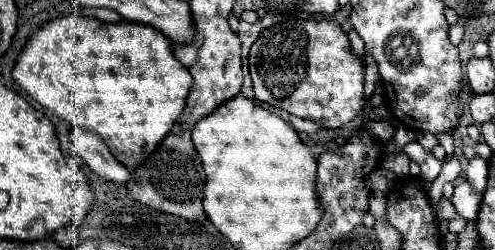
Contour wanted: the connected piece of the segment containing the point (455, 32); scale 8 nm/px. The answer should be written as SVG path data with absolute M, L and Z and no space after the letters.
M458 18L458 22L450 26L448 36L450 36L450 42L452 42L454 46L460 44L460 40L462 40L462 36L464 36L464 20L462 20L462 18Z

